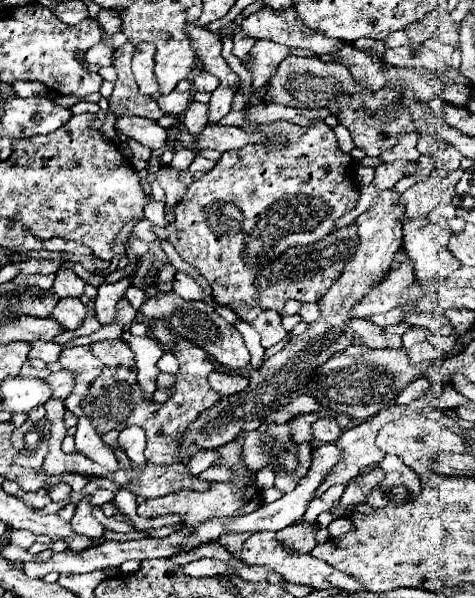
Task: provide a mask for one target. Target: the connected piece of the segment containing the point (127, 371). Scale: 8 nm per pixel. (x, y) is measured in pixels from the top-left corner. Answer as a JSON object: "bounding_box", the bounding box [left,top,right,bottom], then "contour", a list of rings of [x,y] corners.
{"bounding_box":[82,338,220,466],"contour":[[[118,338],[118,340],[94,342],[94,344],[90,344],[90,350],[94,356],[98,356],[98,360],[104,364],[104,368],[102,368],[102,374],[90,386],[86,398],[82,401],[82,409],[84,414],[94,422],[100,436],[111,430],[140,426],[146,433],[146,460],[152,464],[160,464],[160,466],[188,460],[196,452],[200,452],[200,448],[196,448],[196,446],[182,448],[182,434],[192,424],[192,420],[196,420],[196,416],[200,416],[202,410],[208,410],[208,408],[216,406],[216,402],[220,402],[220,396],[214,390],[210,390],[210,384],[208,384],[208,374],[214,370],[214,360],[202,348],[190,344],[184,338],[176,338],[170,352],[178,358],[180,372],[174,382],[174,392],[170,394],[170,398],[164,404],[144,398],[144,392],[138,388],[138,380],[136,380],[138,370],[134,364],[134,354],[124,340]]]}

